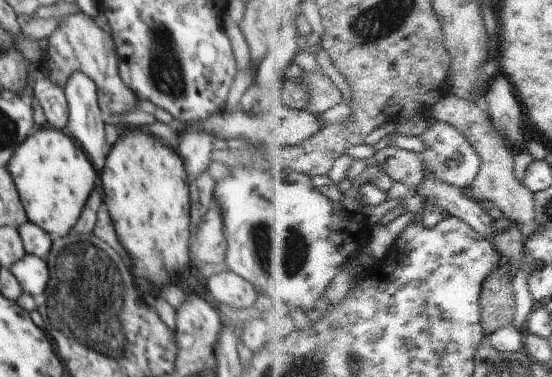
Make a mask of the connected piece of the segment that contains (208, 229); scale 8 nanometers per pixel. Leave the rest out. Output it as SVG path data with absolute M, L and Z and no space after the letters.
M217 203L211 205L203 218L199 233L191 241L191 253L201 263L224 263L228 243L224 232L222 211Z

